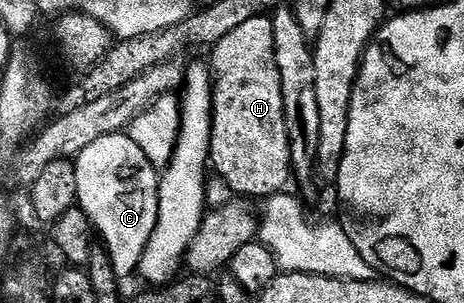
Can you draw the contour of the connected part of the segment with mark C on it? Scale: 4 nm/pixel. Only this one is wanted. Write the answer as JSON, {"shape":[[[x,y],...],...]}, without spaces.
{"shape":[[[125,132],[99,137],[75,158],[77,205],[89,217],[118,279],[138,273],[147,240],[151,240],[159,218],[160,183],[159,171]]]}

